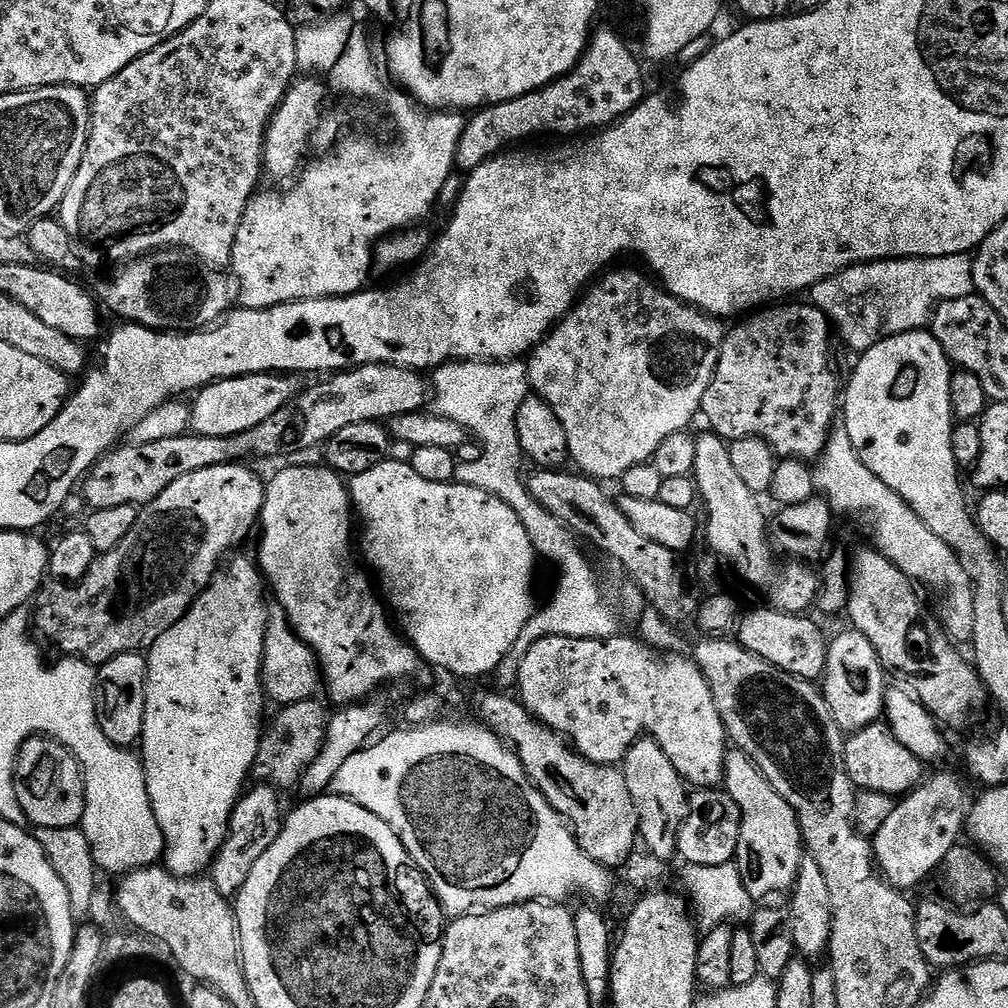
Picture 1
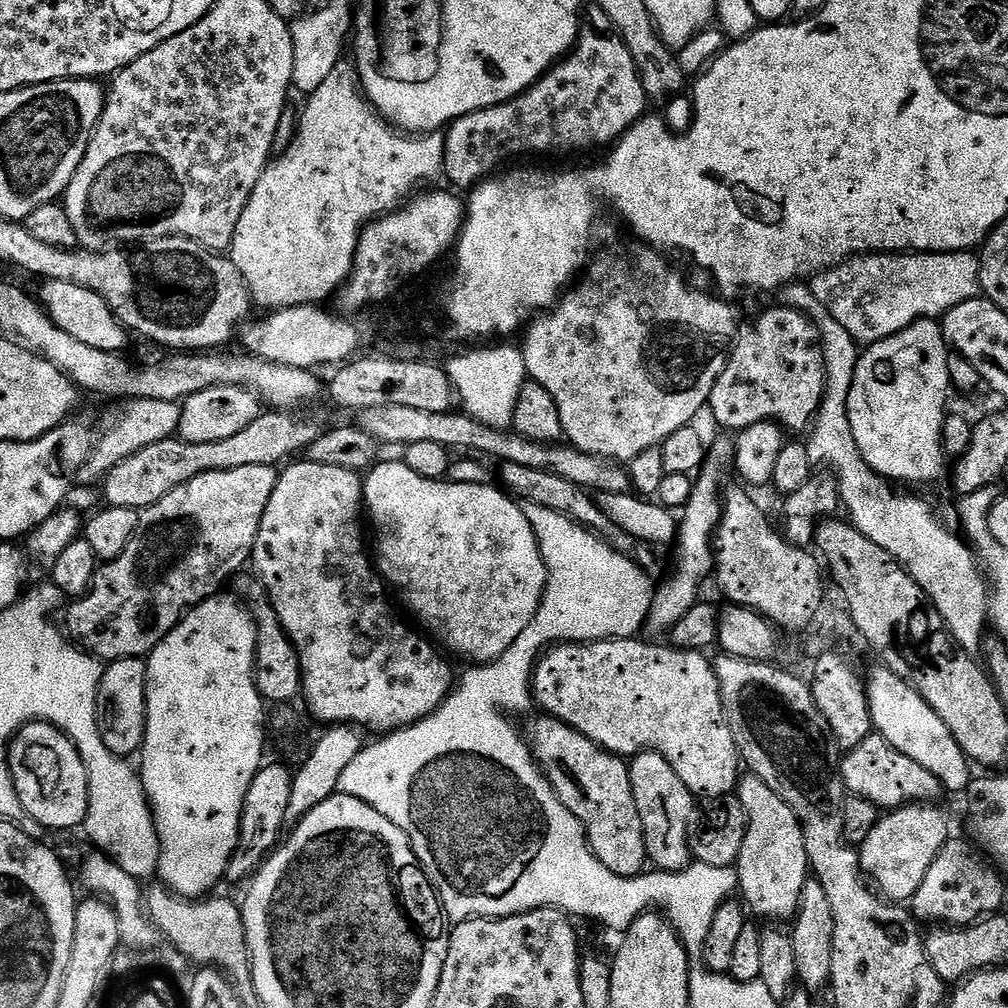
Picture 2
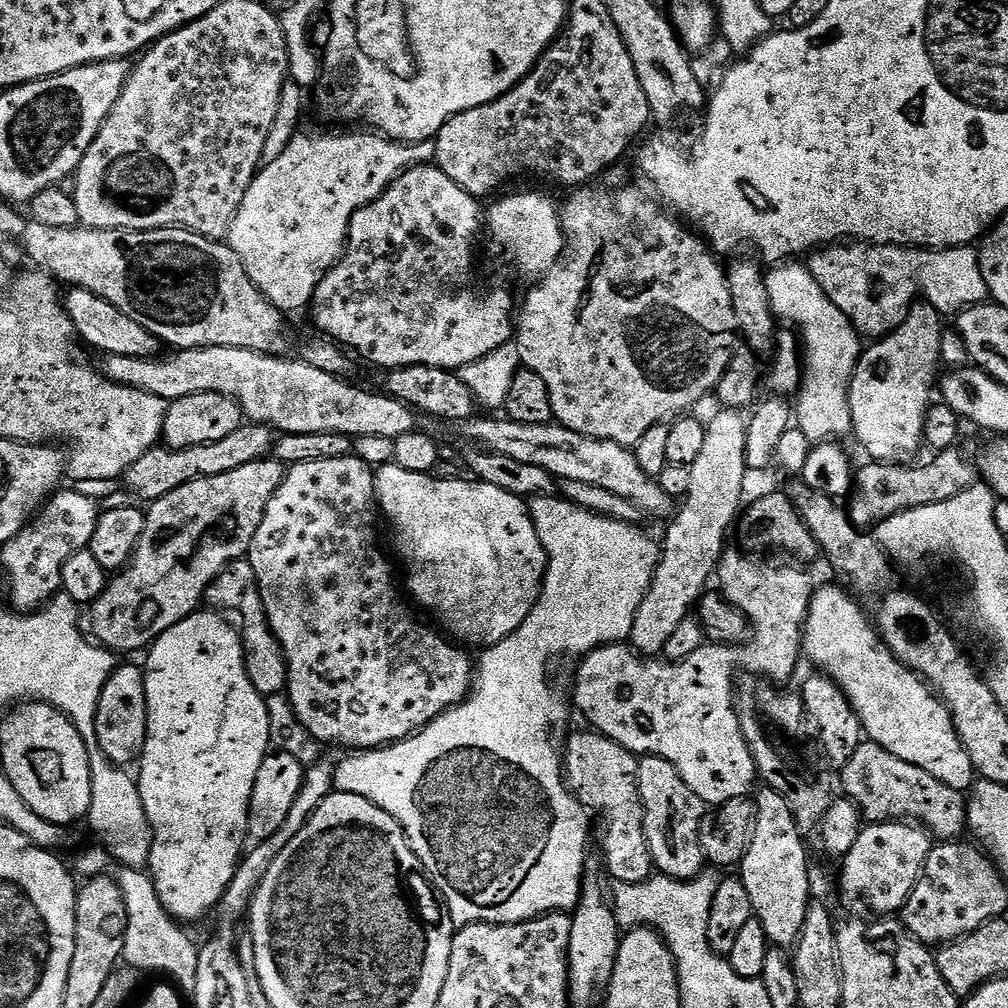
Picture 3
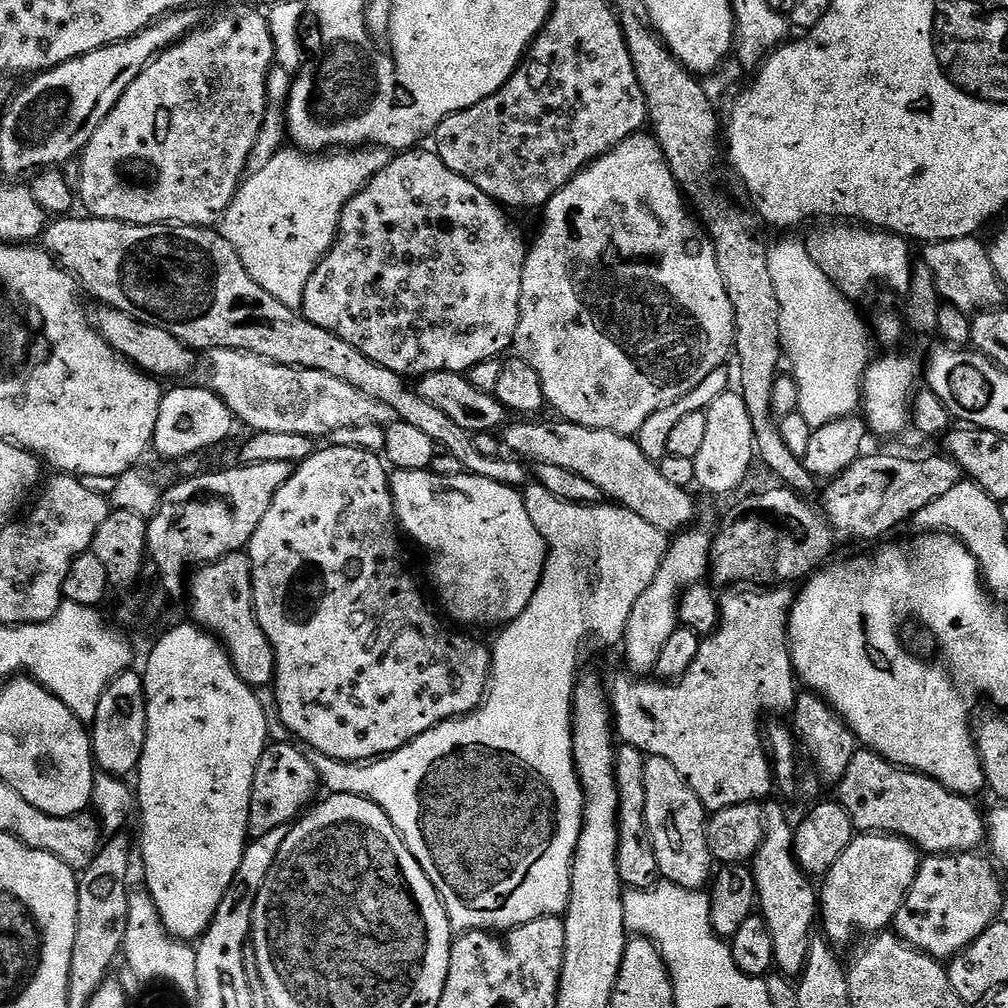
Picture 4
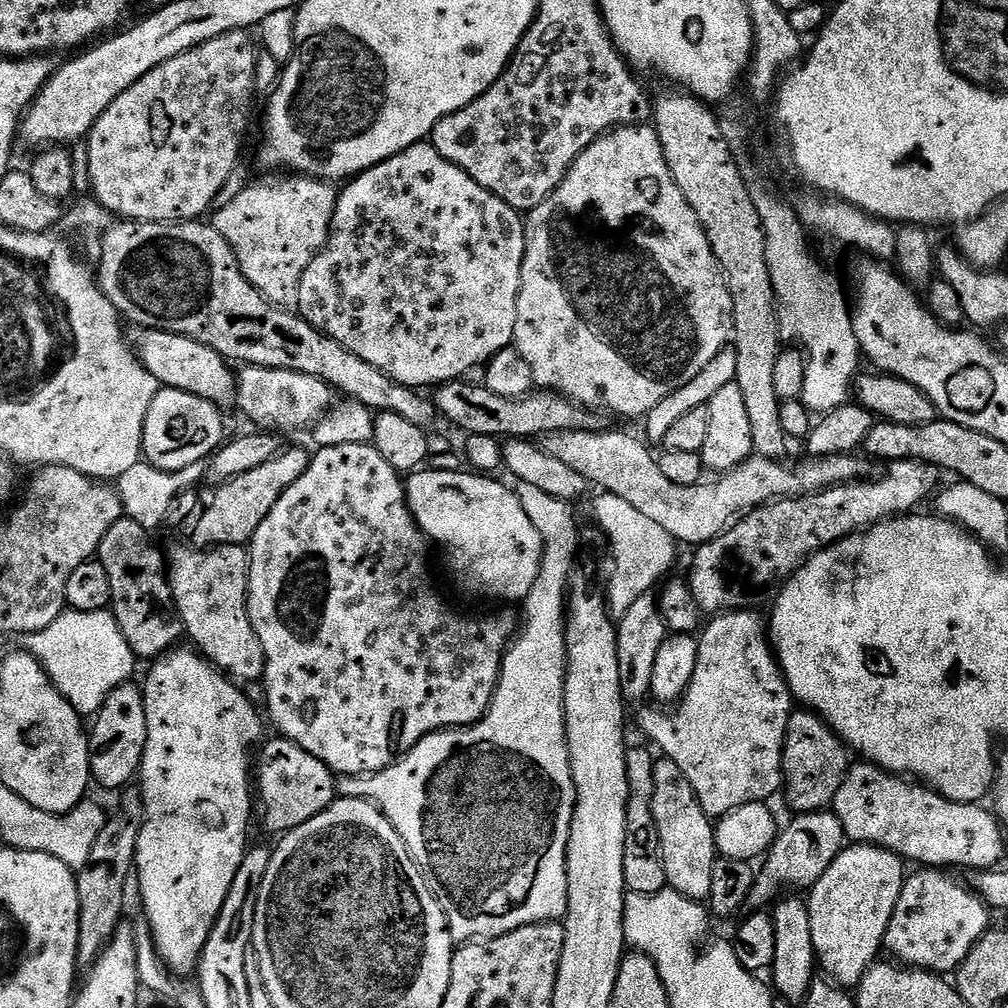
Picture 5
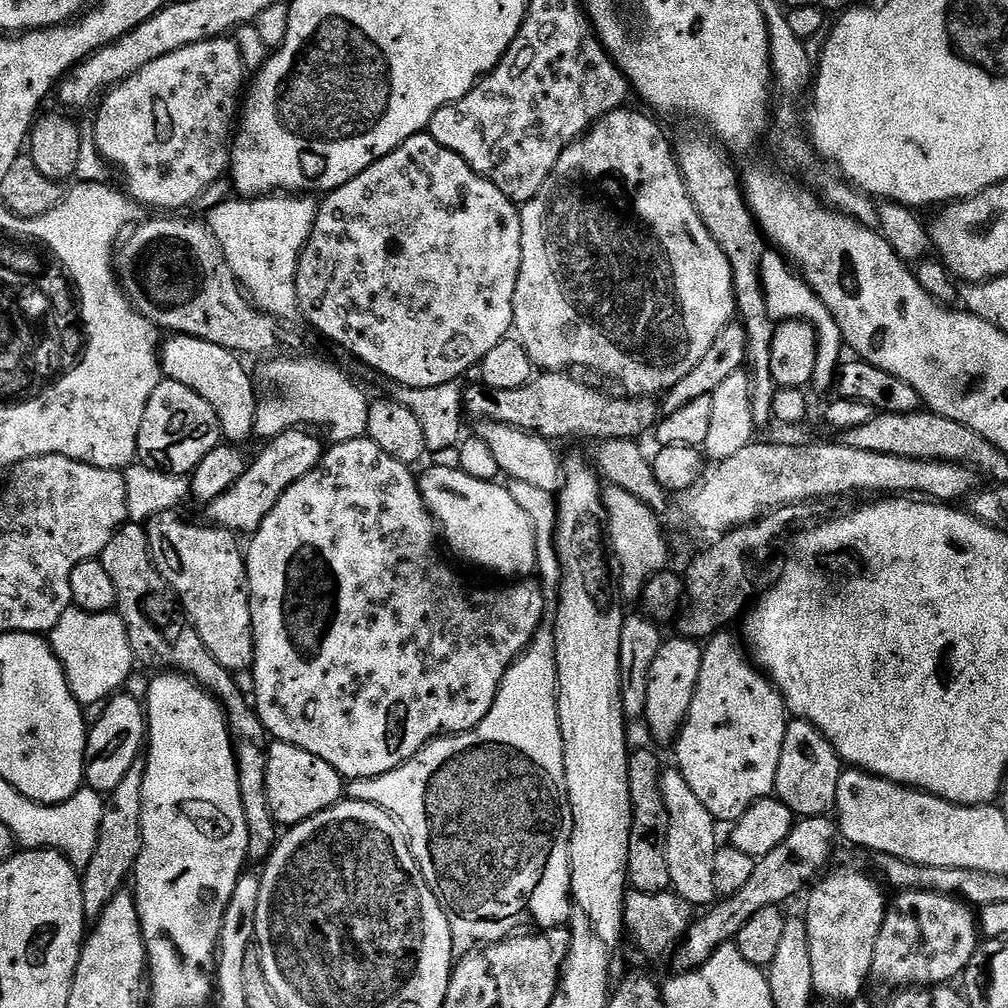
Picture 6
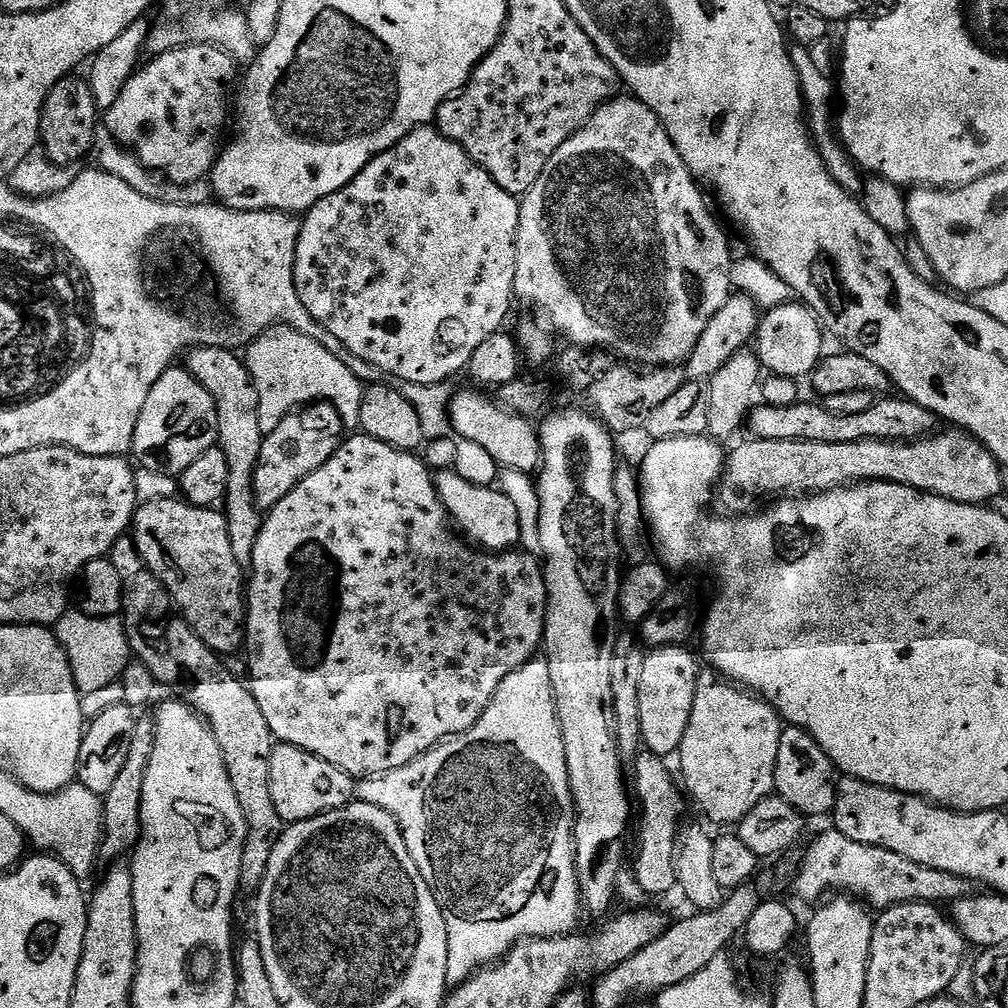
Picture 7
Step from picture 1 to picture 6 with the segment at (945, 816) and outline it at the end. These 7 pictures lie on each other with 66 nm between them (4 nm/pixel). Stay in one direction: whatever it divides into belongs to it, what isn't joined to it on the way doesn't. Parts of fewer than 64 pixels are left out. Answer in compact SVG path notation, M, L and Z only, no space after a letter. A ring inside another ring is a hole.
M856 868L830 872L807 893L808 913L803 913L802 919L810 934L810 967L816 996L836 1004L848 1004L863 994L872 976L874 945L886 911L886 888L875 875L867 876Z

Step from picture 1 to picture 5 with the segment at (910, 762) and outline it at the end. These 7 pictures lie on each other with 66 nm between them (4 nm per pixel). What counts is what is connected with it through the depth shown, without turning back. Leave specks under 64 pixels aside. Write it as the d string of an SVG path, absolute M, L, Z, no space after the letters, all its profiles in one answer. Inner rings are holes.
M853 763L849 767L842 786L838 786L838 794L831 807L831 811L842 822L845 837L852 844L874 844L887 852L895 852L905 861L913 860L916 866L931 866L937 870L983 870L996 868L1003 861L1000 859L1004 856L1005 829L989 809L988 813L980 804L955 804L953 800L946 799L923 783L909 782L875 764L859 763Z

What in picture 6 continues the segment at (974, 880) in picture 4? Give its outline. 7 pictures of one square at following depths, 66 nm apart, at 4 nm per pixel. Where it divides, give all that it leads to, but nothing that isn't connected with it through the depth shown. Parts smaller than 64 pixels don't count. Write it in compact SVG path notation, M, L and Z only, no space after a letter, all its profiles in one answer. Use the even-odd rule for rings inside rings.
M896 892L884 913L882 930L874 945L872 976L889 984L892 990L913 986L948 986L966 970L978 947L978 920L973 909L963 900L937 892Z

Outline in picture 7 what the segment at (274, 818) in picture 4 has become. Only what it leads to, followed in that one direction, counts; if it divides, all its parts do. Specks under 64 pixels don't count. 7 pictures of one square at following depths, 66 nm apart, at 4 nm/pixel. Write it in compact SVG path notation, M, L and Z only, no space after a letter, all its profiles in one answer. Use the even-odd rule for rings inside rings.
M277 743L272 750L270 782L278 818L285 825L297 824L318 818L327 812L336 812L353 803L357 781L338 766L310 754L293 744Z

